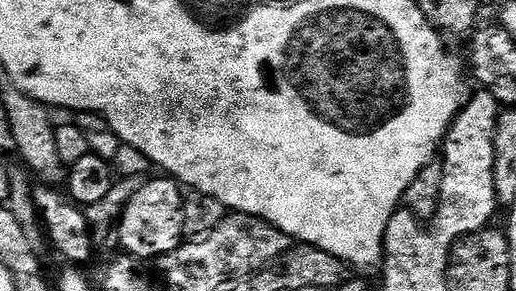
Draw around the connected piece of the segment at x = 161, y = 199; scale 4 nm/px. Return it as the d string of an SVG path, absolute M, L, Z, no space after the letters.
M148 179L137 194L127 203L117 225L117 240L122 251L128 256L146 262L150 256L162 258L173 250L177 250L184 243L183 234L183 197L184 189L174 179L163 180Z

